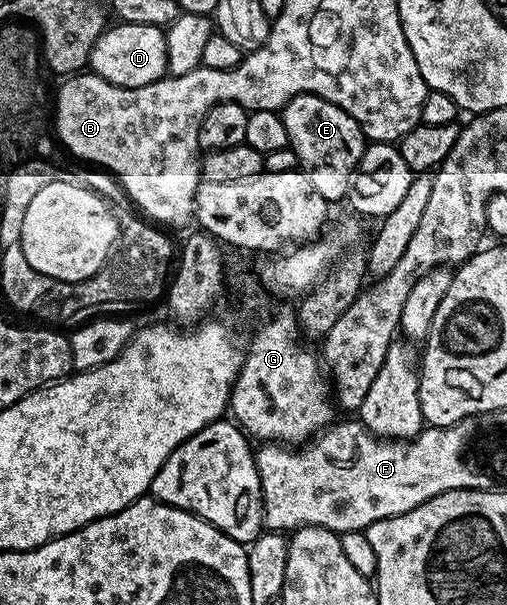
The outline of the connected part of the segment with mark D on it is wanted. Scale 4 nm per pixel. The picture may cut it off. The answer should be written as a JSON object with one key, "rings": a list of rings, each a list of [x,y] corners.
{"rings":[[[118,22],[103,31],[90,53],[89,69],[120,88],[144,88],[167,77],[166,36],[161,26]]]}

